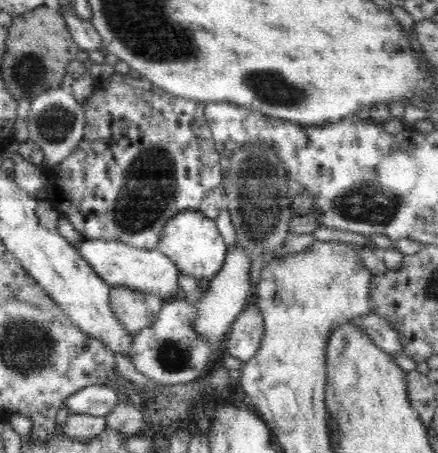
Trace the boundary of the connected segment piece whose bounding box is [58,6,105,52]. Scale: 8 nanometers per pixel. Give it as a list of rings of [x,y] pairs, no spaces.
[[[60,6],[58,11],[64,16],[74,43],[82,51],[90,52],[105,48],[104,39],[94,29],[92,22],[90,20],[83,21],[78,18],[75,14],[74,7]]]

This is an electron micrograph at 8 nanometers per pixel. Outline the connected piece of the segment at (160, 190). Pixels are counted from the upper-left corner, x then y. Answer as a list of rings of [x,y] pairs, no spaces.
[[[111,72],[110,77],[104,80],[100,86],[94,88],[94,94],[84,101],[84,114],[86,128],[84,128],[84,136],[79,142],[75,152],[72,152],[64,162],[60,162],[54,167],[54,171],[59,175],[59,193],[60,198],[56,202],[56,209],[68,218],[68,222],[77,230],[84,239],[100,239],[100,240],[117,240],[124,244],[141,248],[156,249],[160,240],[164,225],[178,212],[185,210],[198,211],[202,199],[207,192],[214,187],[221,186],[223,176],[223,159],[215,150],[215,140],[213,139],[211,130],[208,128],[206,117],[204,116],[205,103],[196,102],[196,100],[186,100],[186,98],[176,98],[162,88],[156,88],[150,80],[142,78],[136,80],[140,75],[127,73],[120,76],[116,72]]]

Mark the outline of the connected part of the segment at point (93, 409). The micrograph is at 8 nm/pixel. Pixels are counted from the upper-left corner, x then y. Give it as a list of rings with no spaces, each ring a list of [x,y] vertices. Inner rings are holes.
[[[90,385],[64,400],[69,414],[106,416],[118,404],[118,393],[108,385]]]

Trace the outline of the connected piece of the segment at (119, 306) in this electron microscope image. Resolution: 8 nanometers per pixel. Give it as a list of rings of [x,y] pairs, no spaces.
[[[111,287],[110,308],[128,334],[148,328],[156,320],[166,300],[151,292]]]

